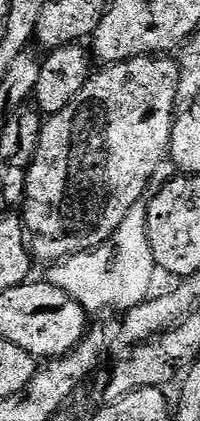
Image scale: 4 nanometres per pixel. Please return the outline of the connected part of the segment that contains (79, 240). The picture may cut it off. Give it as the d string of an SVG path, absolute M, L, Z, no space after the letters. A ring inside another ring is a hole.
M154 54L152 56L140 56L124 60L118 64L110 64L102 67L102 72L94 71L90 75L89 81L75 94L75 98L68 104L62 112L54 112L44 121L39 138L39 150L35 150L35 158L29 167L27 174L27 190L23 201L23 219L28 231L31 233L31 252L38 261L49 260L56 262L66 260L69 256L74 256L80 252L89 252L92 248L100 248L102 244L108 244L114 238L113 232L121 228L121 223L129 216L129 211L140 202L146 199L147 193L153 184L153 175L159 166L169 155L169 144L172 142L172 128L174 117L179 112L179 82L181 78L181 66L176 59L165 54Z

